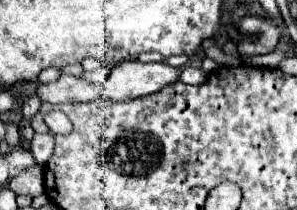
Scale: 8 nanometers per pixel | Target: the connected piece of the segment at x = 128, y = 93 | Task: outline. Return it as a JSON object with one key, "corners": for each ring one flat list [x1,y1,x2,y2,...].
{"corners":[[137,60,121,62,111,68,111,74,103,86,101,96,113,102,149,96,151,92,157,92,165,84,175,82,179,74,181,74,179,68,171,68,167,64,157,62,141,64]]}

